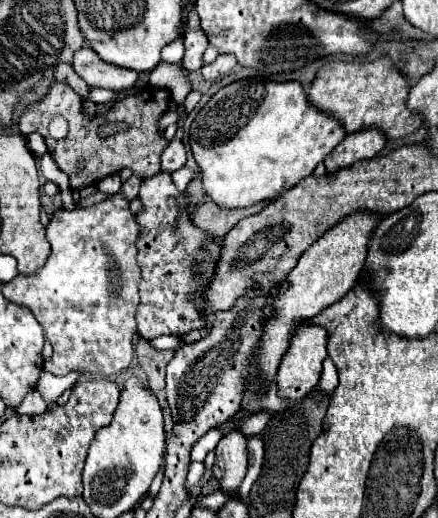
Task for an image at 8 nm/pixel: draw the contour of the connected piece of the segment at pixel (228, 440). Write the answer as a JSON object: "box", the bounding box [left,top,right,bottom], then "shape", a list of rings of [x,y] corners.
{"box":[213,430,247,498],"shape":[[[239,430],[227,432],[215,448],[213,476],[219,488],[231,498],[239,496],[239,486],[247,474],[247,438]]]}

